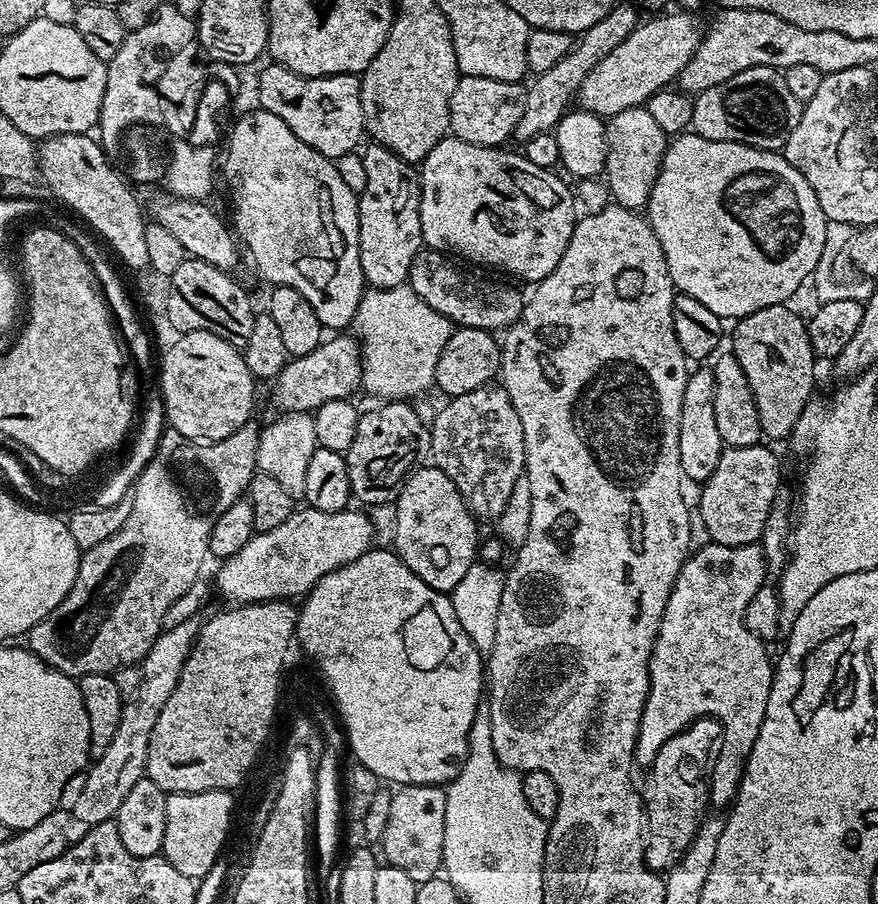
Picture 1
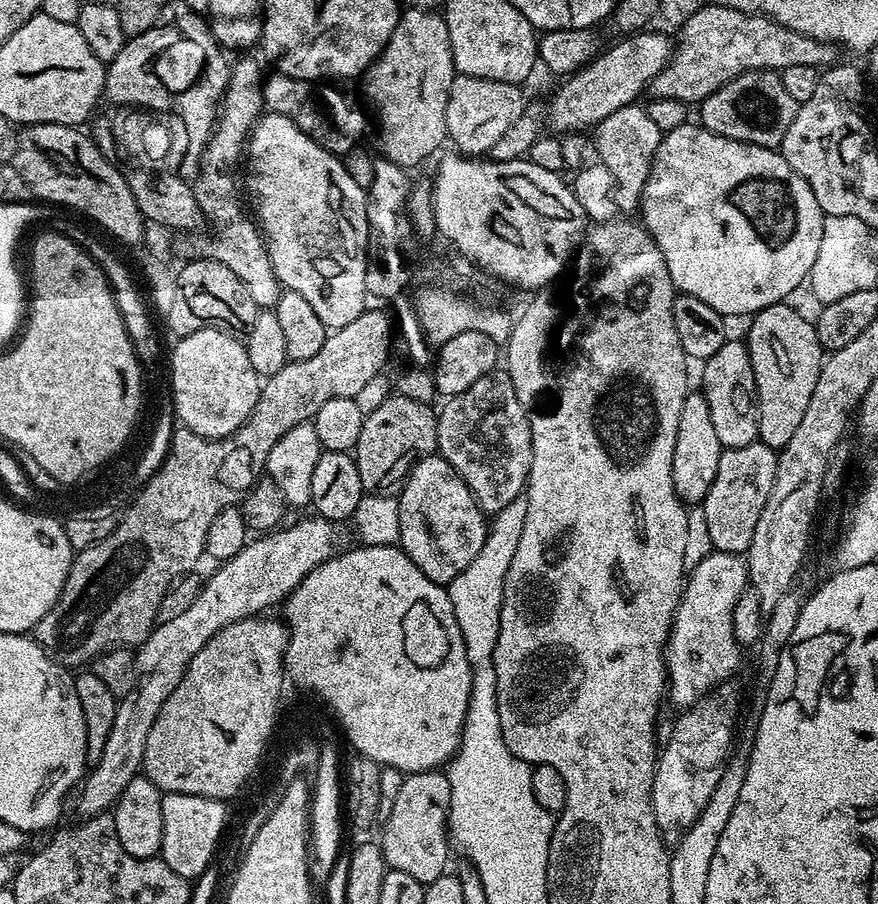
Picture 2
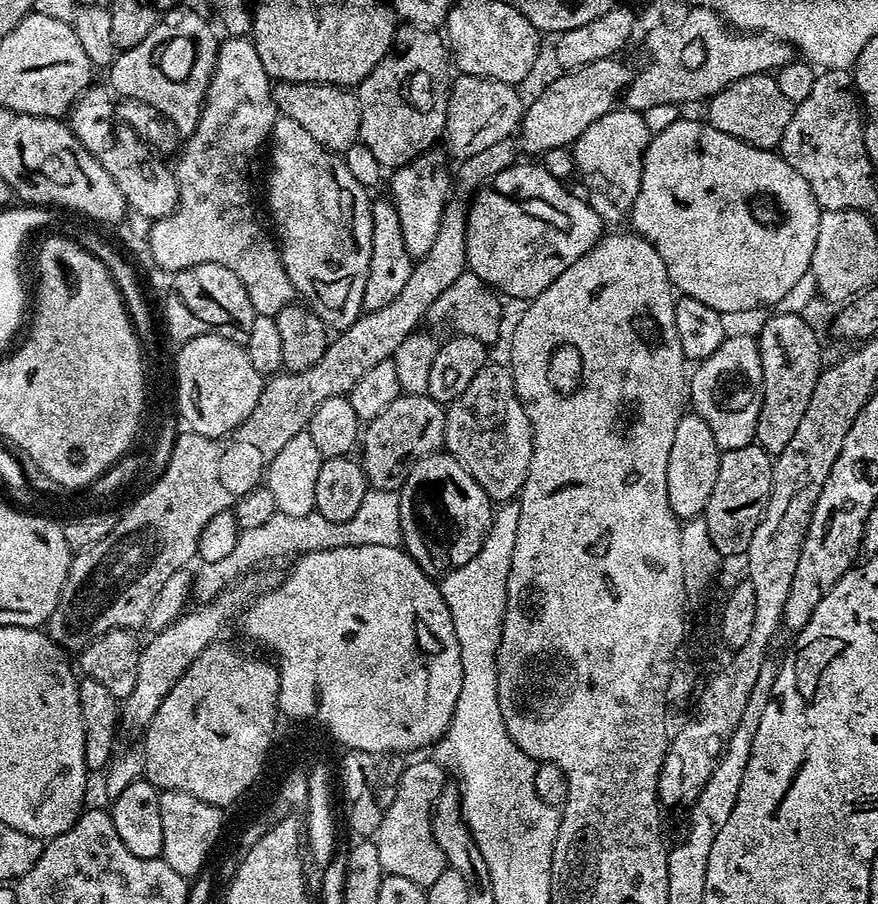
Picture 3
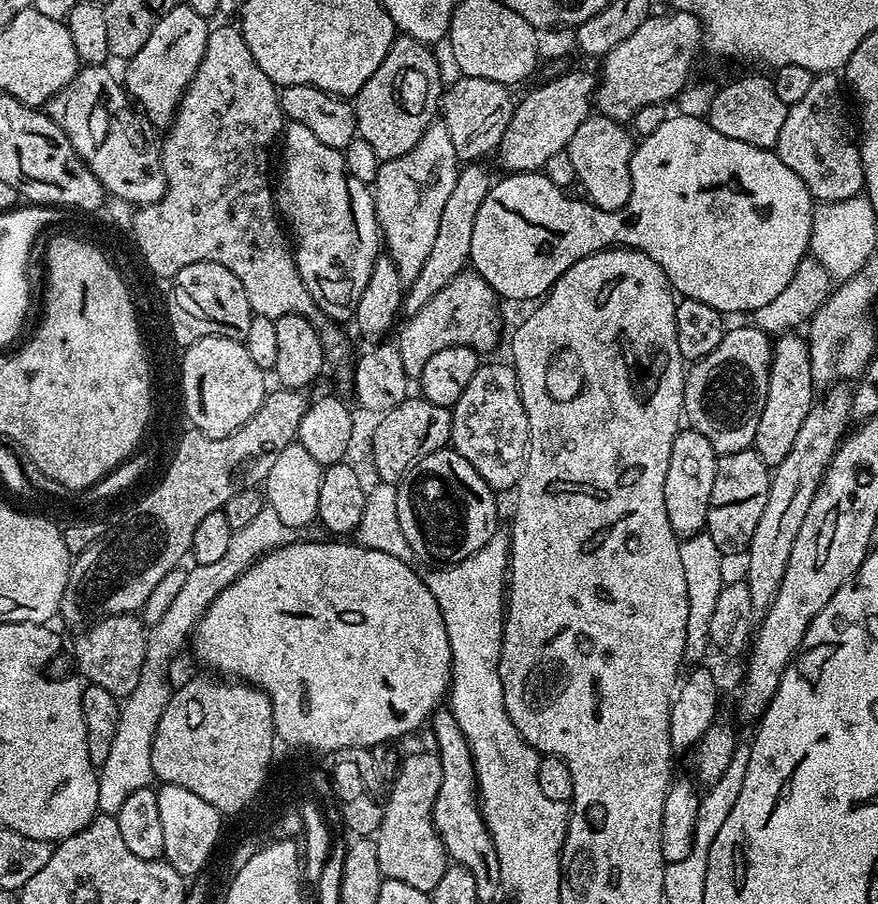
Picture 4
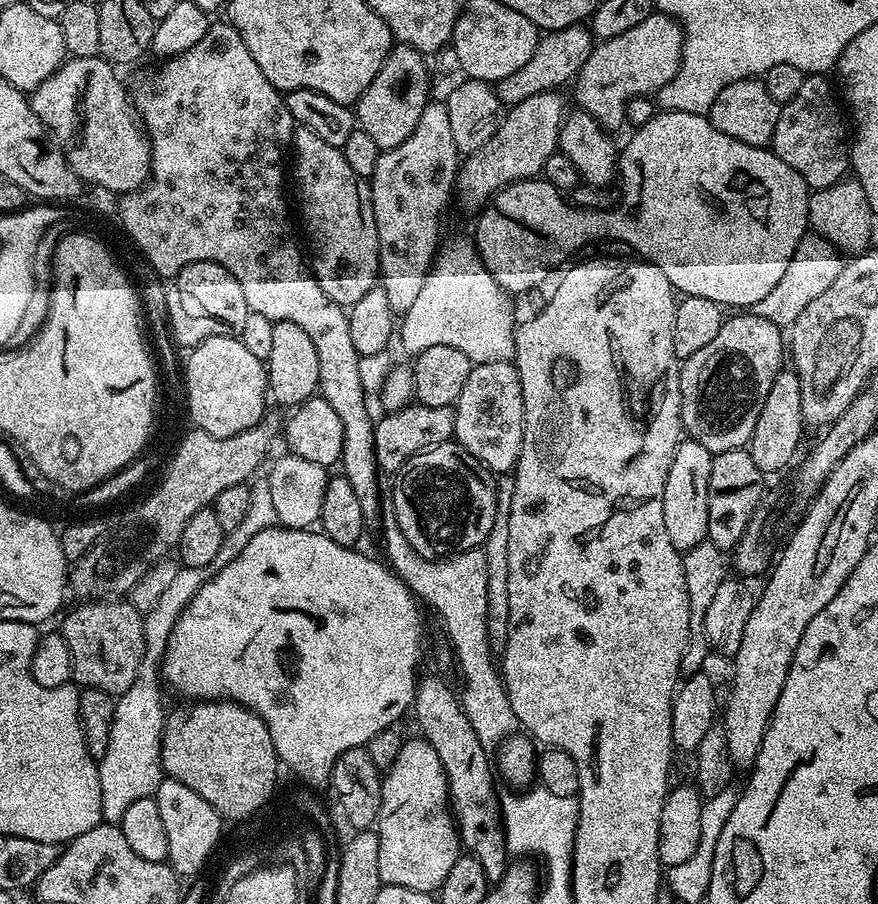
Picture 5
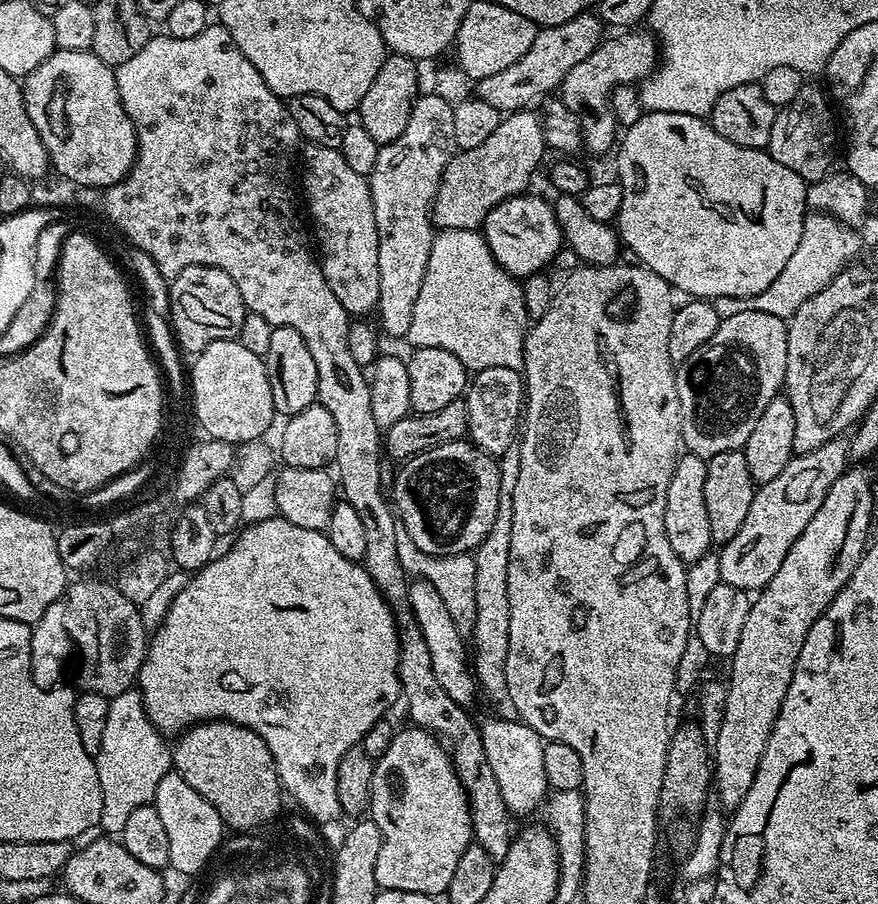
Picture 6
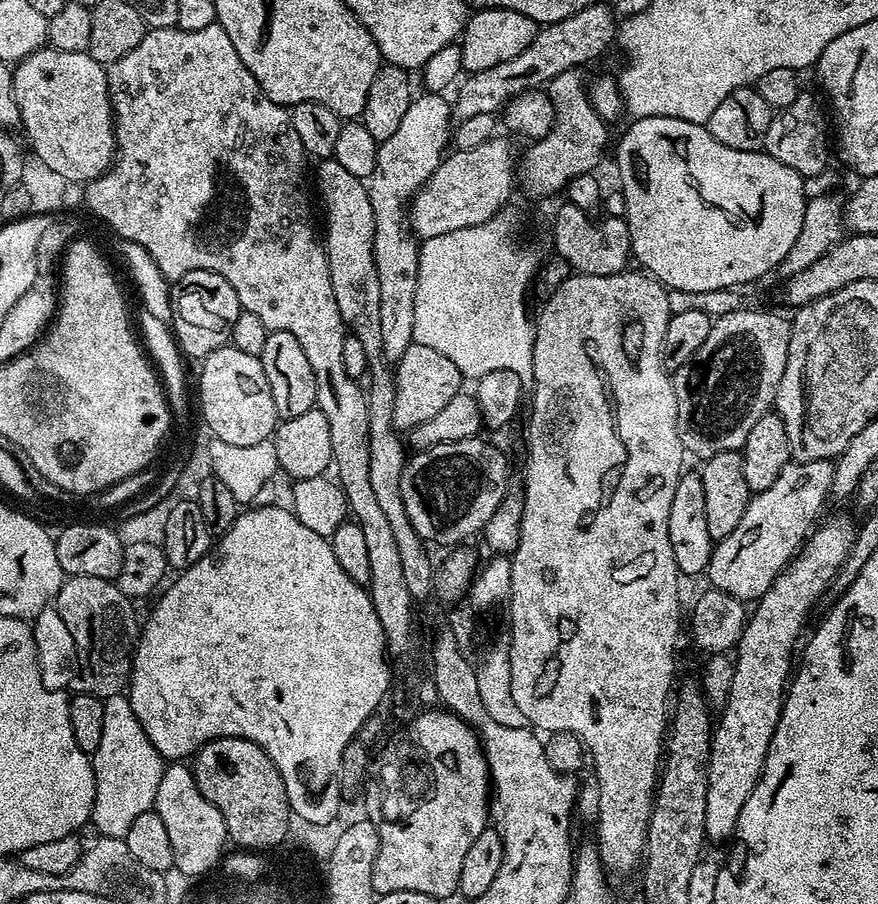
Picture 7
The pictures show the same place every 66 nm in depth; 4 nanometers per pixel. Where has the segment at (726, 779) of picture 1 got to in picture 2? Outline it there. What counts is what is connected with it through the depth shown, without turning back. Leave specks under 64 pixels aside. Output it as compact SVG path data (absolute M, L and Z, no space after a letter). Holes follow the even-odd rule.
M713 550L687 573L666 649L666 696L678 709L691 708L717 685L735 677L742 646L734 638L734 606L738 606L738 598L748 587L747 559L734 552Z

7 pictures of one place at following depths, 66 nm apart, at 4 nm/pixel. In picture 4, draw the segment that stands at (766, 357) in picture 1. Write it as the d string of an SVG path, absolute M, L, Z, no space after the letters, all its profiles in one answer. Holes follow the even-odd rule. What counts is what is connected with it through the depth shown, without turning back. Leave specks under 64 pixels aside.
M780 334L775 337L772 346L772 365L768 375L768 389L766 390L766 406L762 406L762 418L758 418L758 430L754 434L754 450L769 466L775 466L790 454L790 446L794 446L794 437L798 435L798 429L802 422L806 422L806 414L810 414L814 403L814 385L810 374L810 354L808 342L803 335Z

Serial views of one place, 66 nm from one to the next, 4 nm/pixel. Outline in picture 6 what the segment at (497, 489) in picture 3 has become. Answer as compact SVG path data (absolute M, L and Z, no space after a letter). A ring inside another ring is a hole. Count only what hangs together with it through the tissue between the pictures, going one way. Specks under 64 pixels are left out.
M490 366L475 373L469 379L466 395L463 397L468 419L467 439L489 456L499 458L510 443L511 435L522 419L526 403L526 389L523 375L515 368Z

